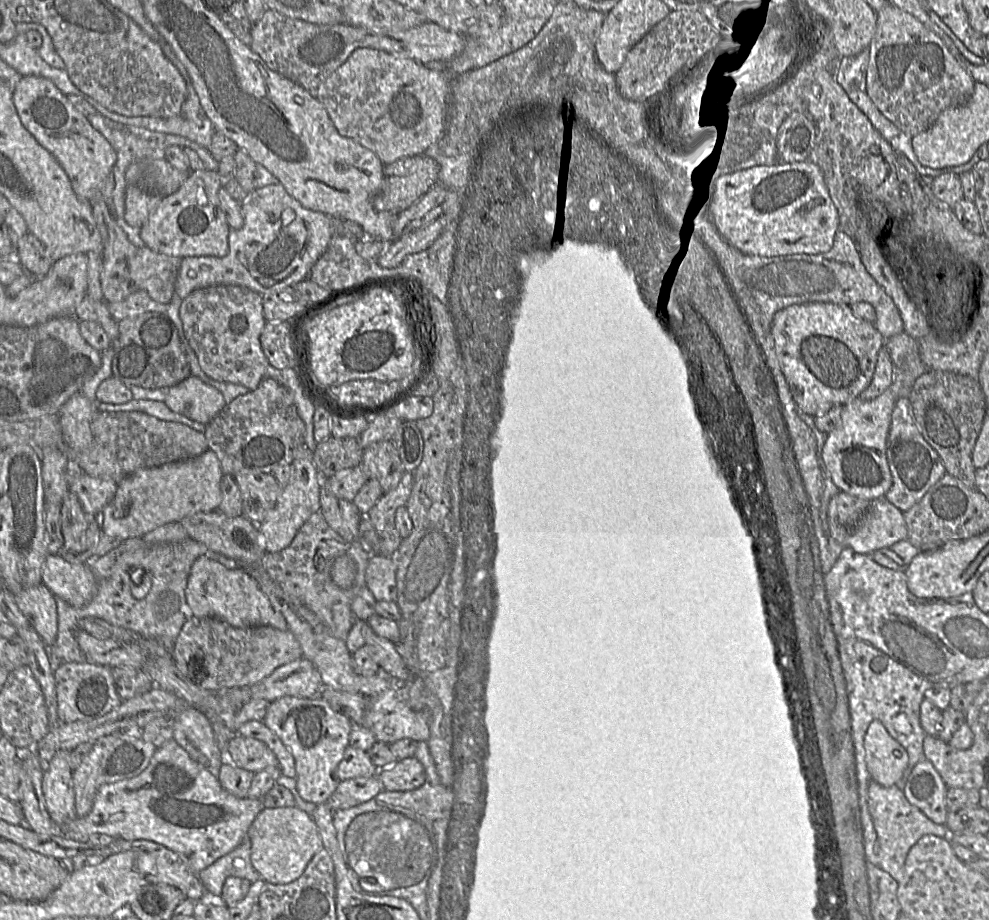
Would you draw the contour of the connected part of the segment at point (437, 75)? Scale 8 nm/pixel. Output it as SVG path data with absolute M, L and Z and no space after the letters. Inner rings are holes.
M358 48L350 54L341 66L321 82L315 96L324 105L336 129L342 136L351 138L365 148L373 151L383 164L386 165L405 157L422 154L441 138L445 130L450 85L454 77L448 70L430 69L411 58L394 55L375 48Z

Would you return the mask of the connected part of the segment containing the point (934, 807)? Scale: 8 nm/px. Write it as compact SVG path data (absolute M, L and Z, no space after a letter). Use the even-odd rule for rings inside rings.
M926 758L918 761L902 785L906 799L936 824L945 824L948 814L947 785Z

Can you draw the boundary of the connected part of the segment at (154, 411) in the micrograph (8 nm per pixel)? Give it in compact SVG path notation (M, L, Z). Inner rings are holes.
M132 400L125 404L96 403L96 411L101 412L142 412L160 420L175 422L201 433L205 432L206 425L190 420L189 418L171 411L163 401Z

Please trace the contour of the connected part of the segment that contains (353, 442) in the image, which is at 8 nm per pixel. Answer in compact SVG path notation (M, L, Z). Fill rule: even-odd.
M330 436L317 443L313 461L322 478L329 478L341 470L360 465L362 454L359 438Z

